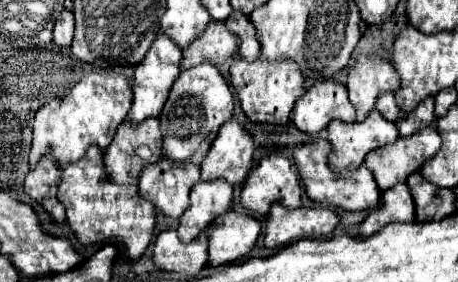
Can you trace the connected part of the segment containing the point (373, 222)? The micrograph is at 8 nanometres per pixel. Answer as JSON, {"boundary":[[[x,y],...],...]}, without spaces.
{"boundary":[[[407,183],[383,191],[383,205],[367,215],[367,219],[361,223],[359,235],[367,239],[375,235],[379,229],[383,229],[387,223],[395,223],[395,221],[401,223],[415,221],[415,203],[411,199],[411,189]]]}

